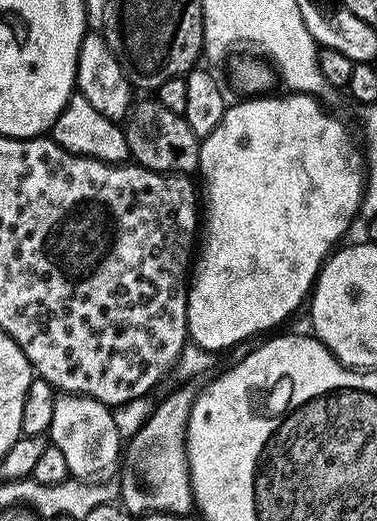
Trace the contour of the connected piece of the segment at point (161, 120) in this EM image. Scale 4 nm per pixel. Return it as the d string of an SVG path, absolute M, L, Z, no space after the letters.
M158 99L138 100L128 110L129 118L123 121L125 138L130 156L136 164L156 173L175 173L193 175L199 169L199 151L201 141L191 131L184 116L165 107Z

